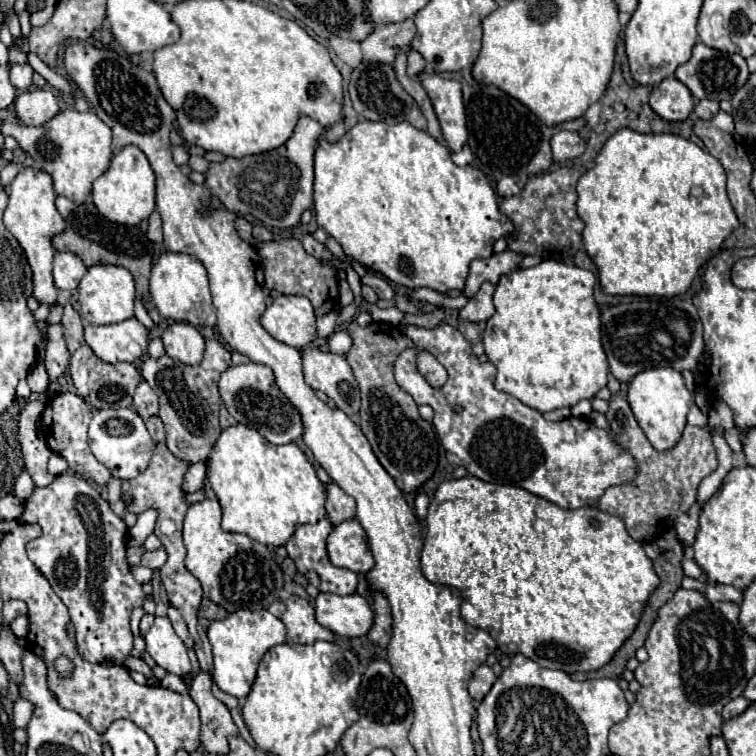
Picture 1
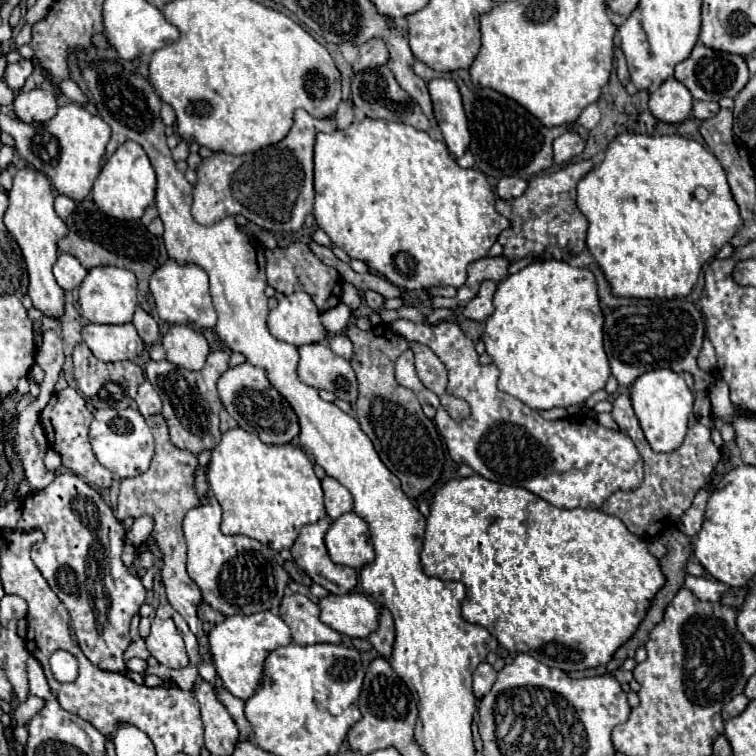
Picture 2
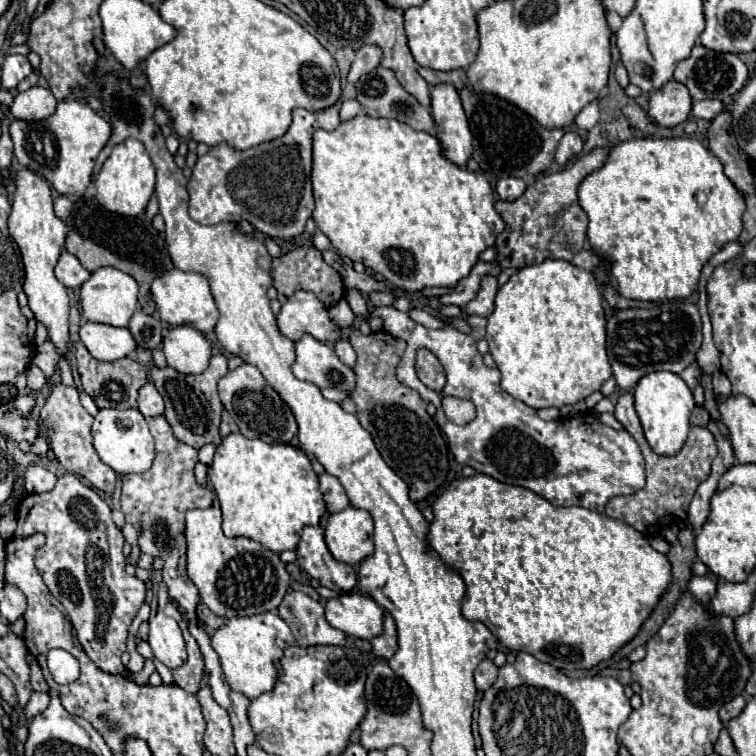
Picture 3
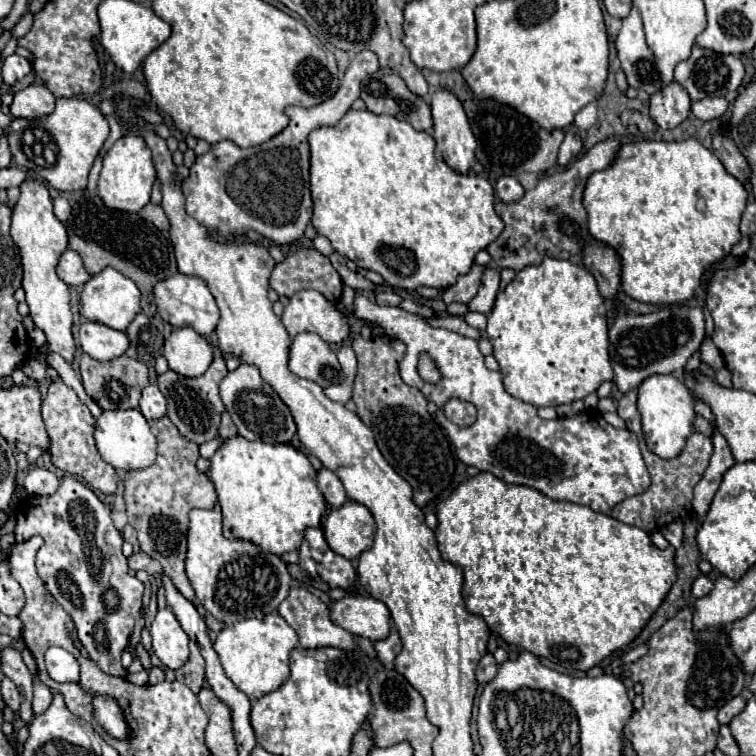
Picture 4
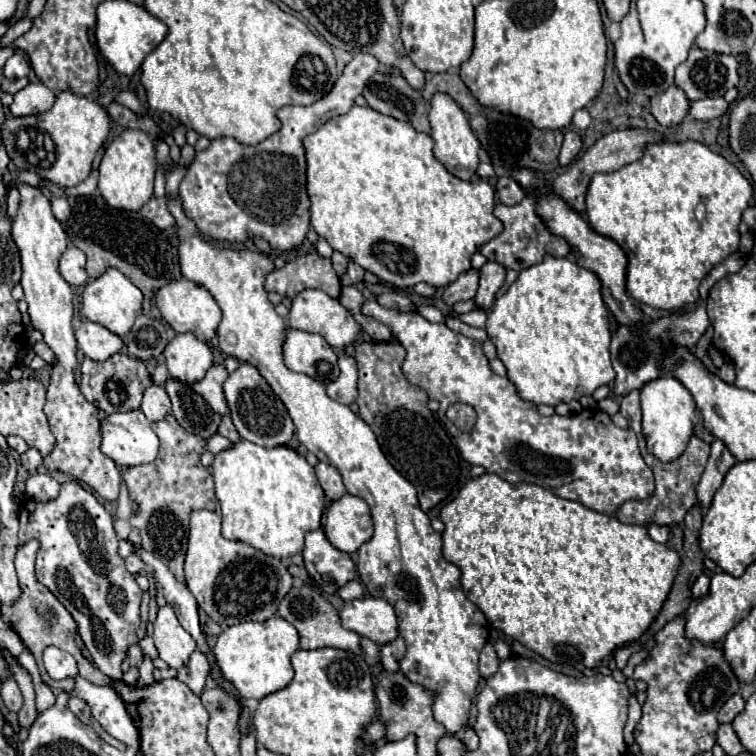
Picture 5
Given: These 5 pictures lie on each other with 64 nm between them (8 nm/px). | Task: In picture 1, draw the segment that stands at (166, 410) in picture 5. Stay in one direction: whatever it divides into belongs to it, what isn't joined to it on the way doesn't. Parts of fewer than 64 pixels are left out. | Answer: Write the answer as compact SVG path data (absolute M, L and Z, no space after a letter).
M142 380L134 392L134 408L144 420L152 414L158 414L158 396L146 380Z

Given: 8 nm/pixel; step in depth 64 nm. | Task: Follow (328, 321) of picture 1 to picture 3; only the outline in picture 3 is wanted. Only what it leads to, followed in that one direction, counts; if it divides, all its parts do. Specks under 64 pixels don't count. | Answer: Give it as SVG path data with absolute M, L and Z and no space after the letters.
M340 300L338 304L334 304L334 306L328 310L328 314L330 314L330 320L332 320L338 328L348 328L348 326L354 322L354 314L352 314L352 310L350 310L350 306L348 306L346 300Z

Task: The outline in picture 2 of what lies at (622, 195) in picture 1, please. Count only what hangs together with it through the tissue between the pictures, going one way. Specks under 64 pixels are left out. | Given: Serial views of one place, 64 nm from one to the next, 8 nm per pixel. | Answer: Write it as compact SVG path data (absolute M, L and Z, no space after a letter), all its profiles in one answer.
M622 132L606 148L604 160L578 182L580 212L588 220L586 244L600 264L614 296L676 298L688 296L702 266L742 228L726 174L714 154L682 136L644 136Z

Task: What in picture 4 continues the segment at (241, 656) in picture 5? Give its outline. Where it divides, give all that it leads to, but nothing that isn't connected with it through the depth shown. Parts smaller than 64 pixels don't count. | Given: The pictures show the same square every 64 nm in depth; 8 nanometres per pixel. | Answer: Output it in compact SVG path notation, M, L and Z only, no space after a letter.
M266 614L262 620L250 618L234 622L232 626L222 628L214 642L214 650L218 652L226 676L250 700L276 690L288 678L288 654L296 646L298 636L280 614Z

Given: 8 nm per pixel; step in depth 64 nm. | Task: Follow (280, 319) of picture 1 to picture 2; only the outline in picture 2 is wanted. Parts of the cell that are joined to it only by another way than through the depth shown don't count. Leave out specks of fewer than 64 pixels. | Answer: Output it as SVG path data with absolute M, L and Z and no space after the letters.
M304 292L282 296L278 306L268 312L268 330L274 338L292 346L326 340L328 332L320 324L320 312Z

